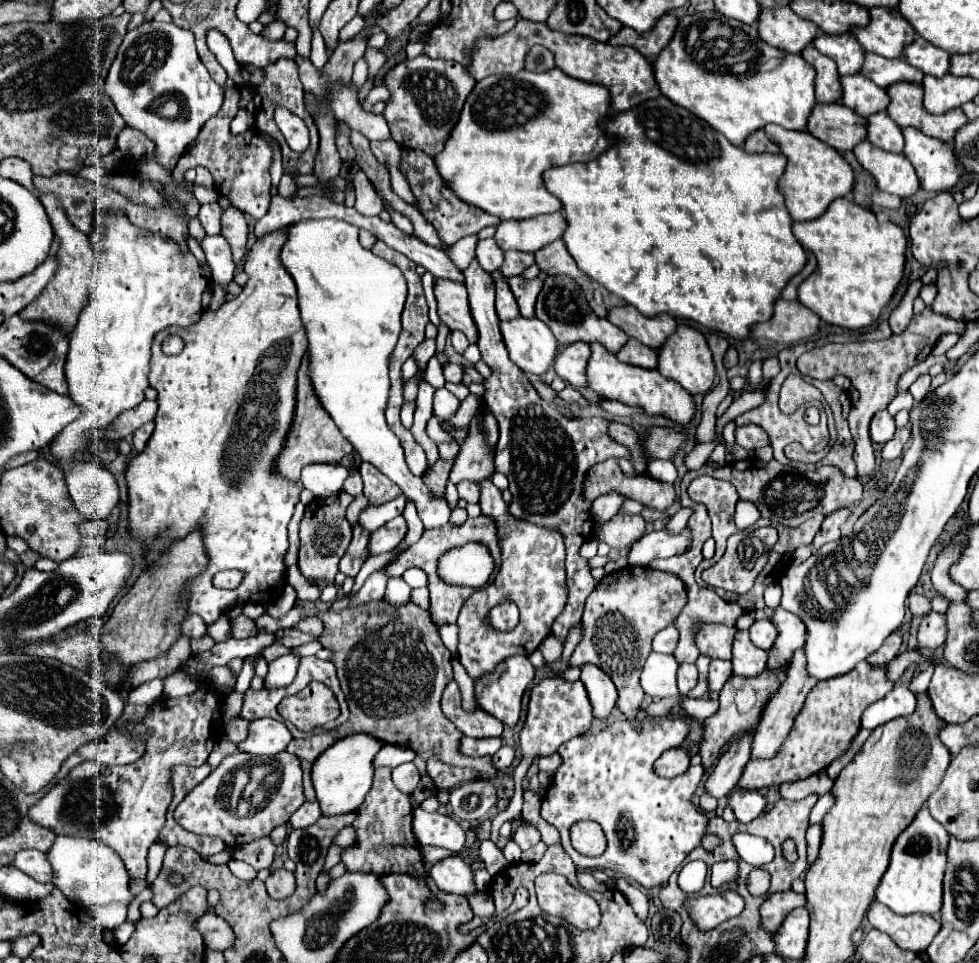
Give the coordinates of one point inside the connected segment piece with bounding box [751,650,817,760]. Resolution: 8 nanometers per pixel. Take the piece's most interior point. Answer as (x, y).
(777, 720)

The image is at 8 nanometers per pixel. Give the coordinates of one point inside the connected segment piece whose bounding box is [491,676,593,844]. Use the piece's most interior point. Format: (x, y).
(558, 710)

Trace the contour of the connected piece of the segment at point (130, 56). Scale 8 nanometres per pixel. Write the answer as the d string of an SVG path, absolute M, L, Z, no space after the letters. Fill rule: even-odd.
M155 20L143 22L125 34L117 58L109 68L105 92L113 98L117 112L123 116L127 126L141 130L155 142L153 160L169 174L175 170L187 144L197 138L201 126L217 114L223 104L221 86L213 82L197 56L193 32ZM169 98L181 98L181 110L175 118L163 118L159 114L161 104Z

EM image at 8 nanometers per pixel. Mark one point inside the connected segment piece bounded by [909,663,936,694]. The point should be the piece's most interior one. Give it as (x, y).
(918, 684)

